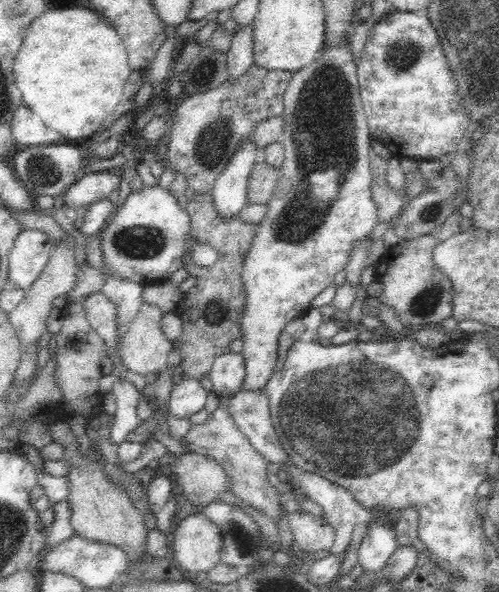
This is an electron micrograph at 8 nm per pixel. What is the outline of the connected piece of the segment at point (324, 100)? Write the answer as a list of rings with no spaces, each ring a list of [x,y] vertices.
[[[349,43],[341,45],[341,47],[333,47],[329,51],[320,52],[320,57],[313,61],[307,67],[299,69],[291,77],[291,83],[283,96],[284,103],[284,128],[281,143],[285,149],[285,159],[283,165],[278,169],[281,173],[278,179],[278,186],[275,195],[267,202],[267,213],[265,217],[258,223],[258,230],[255,237],[252,239],[250,250],[247,252],[246,258],[242,265],[243,284],[245,284],[246,306],[242,311],[242,340],[244,348],[242,350],[245,357],[246,374],[244,377],[244,389],[262,389],[266,387],[267,381],[272,376],[275,363],[277,363],[277,337],[281,333],[281,329],[285,327],[285,323],[295,319],[302,318],[307,313],[309,302],[315,299],[319,293],[323,292],[331,283],[334,283],[335,274],[341,271],[347,263],[347,257],[351,253],[351,247],[355,241],[363,240],[375,225],[377,221],[377,206],[371,198],[371,164],[369,155],[371,155],[369,141],[371,139],[369,126],[365,119],[363,111],[360,89],[358,83],[358,72],[356,65],[353,64],[353,55]]]

